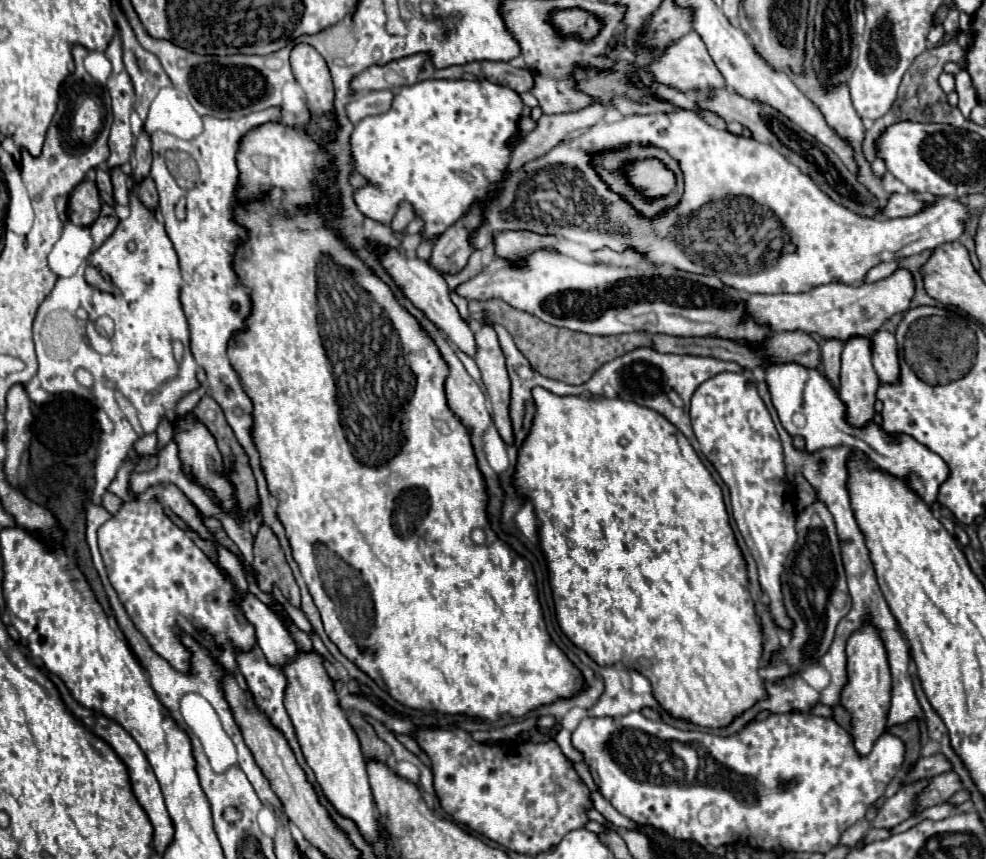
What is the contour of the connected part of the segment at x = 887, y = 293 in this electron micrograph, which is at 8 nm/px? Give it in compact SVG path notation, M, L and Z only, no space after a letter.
M898 268L892 276L878 280L874 284L858 284L846 286L840 282L812 288L802 294L774 294L762 296L754 294L746 300L748 314L754 316L760 324L770 324L774 332L782 330L802 330L802 332L818 332L822 338L838 338L846 342L852 336L872 336L878 328L898 312L906 312L910 308L910 300L914 296L914 278L910 270Z

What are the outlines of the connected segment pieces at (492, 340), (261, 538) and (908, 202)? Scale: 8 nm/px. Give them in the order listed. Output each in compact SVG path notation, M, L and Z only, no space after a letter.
M490 324L476 332L478 352L476 364L482 372L482 380L488 392L488 400L492 406L492 420L502 436L504 444L514 444L514 432L510 422L510 378L506 372L506 360L502 348L498 344L498 336Z
M266 526L254 538L254 562L252 568L256 572L256 584L262 592L272 592L274 586L288 598L292 606L300 606L300 590L292 576L292 570L284 558L284 552L278 544L274 532Z
M914 192L908 194L892 194L884 208L884 216L900 218L900 216L914 216L926 208L926 202L920 200Z

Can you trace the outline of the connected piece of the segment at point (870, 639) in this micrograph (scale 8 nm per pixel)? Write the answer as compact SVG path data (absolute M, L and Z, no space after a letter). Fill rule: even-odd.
M866 624L862 630L854 632L848 638L846 654L848 654L848 684L842 692L842 706L852 714L850 732L854 736L856 750L860 754L868 754L878 736L886 730L886 716L890 708L890 688L892 688L890 666L878 630L870 624Z

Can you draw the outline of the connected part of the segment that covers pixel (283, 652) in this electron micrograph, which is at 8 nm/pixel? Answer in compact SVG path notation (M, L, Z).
M252 592L238 604L242 612L246 612L246 620L254 624L254 632L258 636L258 646L262 648L264 656L274 666L286 666L294 660L298 646L290 638L288 630L282 626L280 618L264 604L260 602Z

